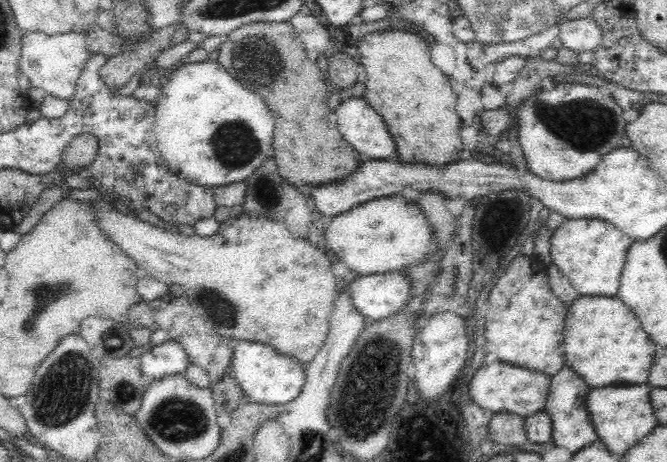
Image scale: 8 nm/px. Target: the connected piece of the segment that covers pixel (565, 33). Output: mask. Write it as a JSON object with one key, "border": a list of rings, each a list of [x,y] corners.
{"border":[[[569,17],[558,23],[558,39],[562,47],[575,52],[592,52],[603,37],[601,28],[592,18]]]}

